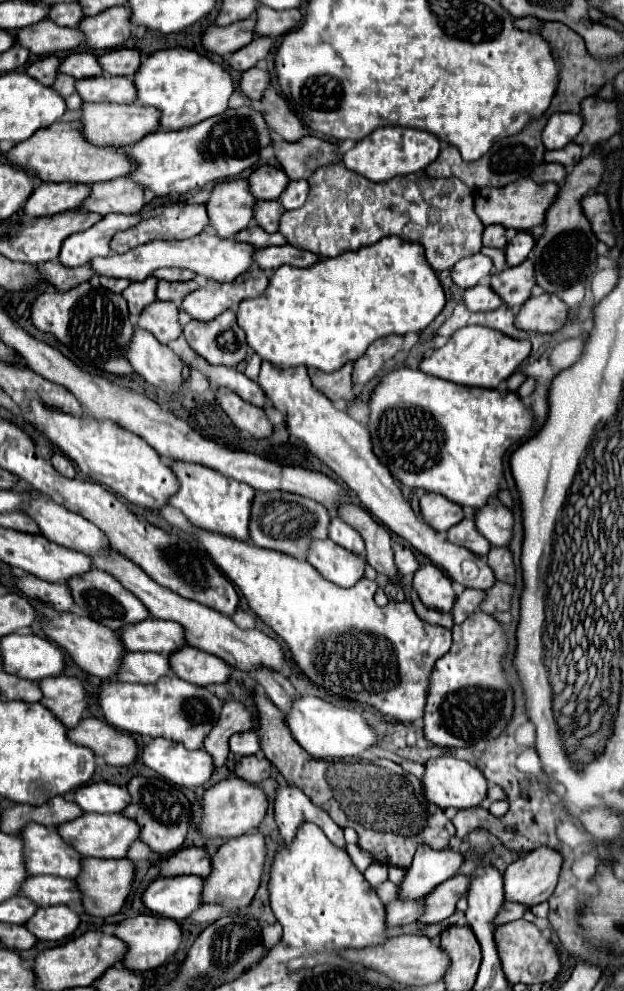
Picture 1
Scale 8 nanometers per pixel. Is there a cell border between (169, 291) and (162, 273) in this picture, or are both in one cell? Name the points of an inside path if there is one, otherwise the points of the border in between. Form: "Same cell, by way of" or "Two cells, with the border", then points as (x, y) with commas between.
Two cells, with the border (158, 280), (168, 280), (169, 282), (176, 282), (197, 279)

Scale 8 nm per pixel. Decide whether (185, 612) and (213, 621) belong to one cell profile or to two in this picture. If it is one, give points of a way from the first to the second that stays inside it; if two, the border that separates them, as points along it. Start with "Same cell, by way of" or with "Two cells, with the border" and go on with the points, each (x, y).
Same cell, by way of (194, 617)

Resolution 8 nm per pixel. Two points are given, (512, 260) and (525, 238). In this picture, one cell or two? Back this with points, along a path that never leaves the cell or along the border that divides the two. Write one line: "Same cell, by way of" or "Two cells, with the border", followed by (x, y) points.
Same cell, by way of (523, 249)

